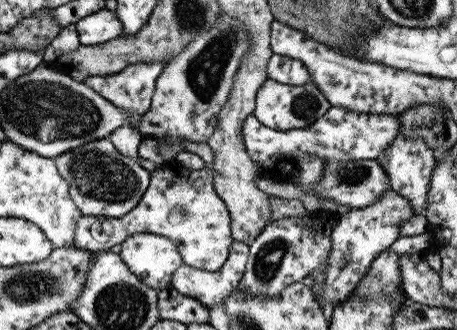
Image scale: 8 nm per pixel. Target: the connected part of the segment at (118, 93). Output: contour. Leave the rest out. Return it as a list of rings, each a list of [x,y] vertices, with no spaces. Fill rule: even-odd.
[[[169,60],[161,62],[140,62],[139,64],[129,65],[117,74],[109,76],[92,76],[85,77],[81,80],[89,88],[97,91],[103,98],[109,99],[117,108],[122,108],[130,114],[128,126],[138,130],[136,125],[142,114],[148,112],[151,106],[152,96],[155,90],[155,81],[158,80],[159,74],[162,73],[163,67]]]

